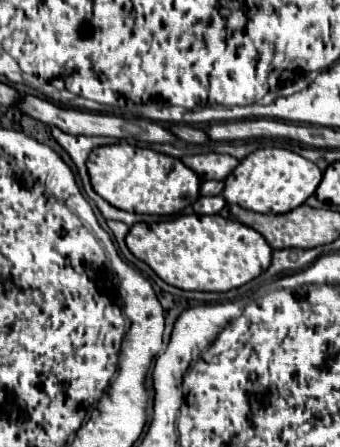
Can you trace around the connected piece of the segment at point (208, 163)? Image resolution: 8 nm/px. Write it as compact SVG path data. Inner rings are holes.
M197 154L197 156L183 156L181 162L189 166L201 180L225 180L227 174L239 164L237 158L229 154Z

